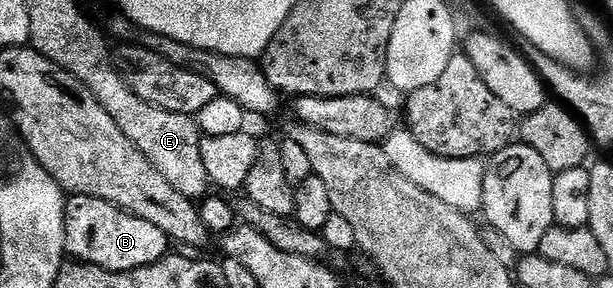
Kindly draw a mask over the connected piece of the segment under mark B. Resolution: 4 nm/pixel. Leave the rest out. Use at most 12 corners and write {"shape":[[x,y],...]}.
{"shape":[[90,196],[65,202],[74,261],[126,272],[159,262],[159,226]]}

